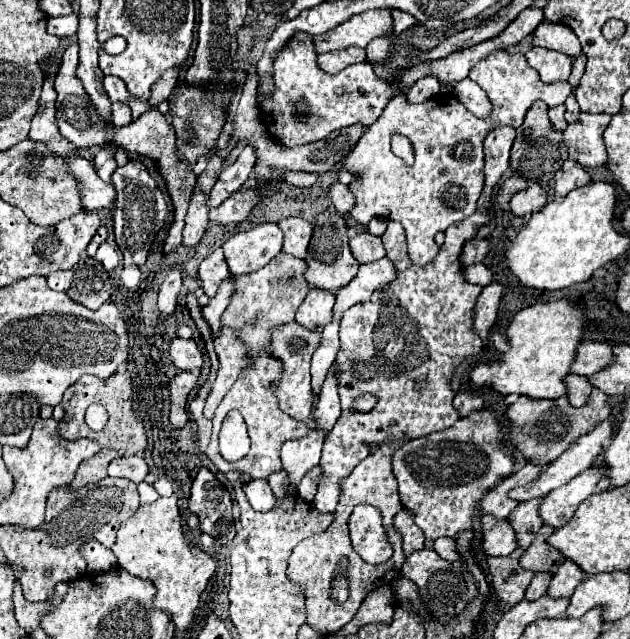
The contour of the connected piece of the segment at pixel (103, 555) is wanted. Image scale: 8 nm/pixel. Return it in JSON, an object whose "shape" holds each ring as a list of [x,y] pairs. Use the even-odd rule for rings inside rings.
{"shape":[[[88,540],[80,548],[80,552],[88,562],[88,572],[102,574],[102,572],[110,572],[110,568],[116,566],[116,556],[108,548],[104,548],[98,540]]]}

